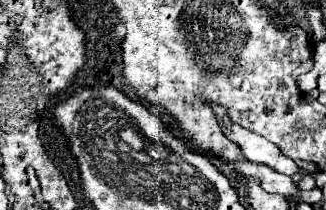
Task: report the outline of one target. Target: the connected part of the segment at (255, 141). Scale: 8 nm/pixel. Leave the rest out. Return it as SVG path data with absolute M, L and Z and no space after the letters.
M213 103L213 109L215 109L215 115L217 115L219 123L221 123L223 133L225 133L233 143L237 143L237 145L241 147L243 155L245 155L249 161L269 165L271 169L275 169L275 171L279 171L279 173L283 173L283 175L289 175L289 177L293 177L293 175L299 171L297 163L295 163L293 159L289 159L287 155L283 155L277 145L273 145L271 141L267 141L265 137L261 137L261 135L257 135L257 133L253 133L253 131L249 131L249 129L243 129L243 127L239 127L239 125L231 123L229 117L225 115L223 107L217 107L217 105Z

